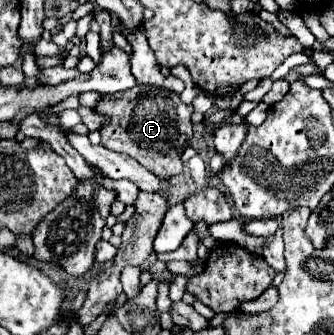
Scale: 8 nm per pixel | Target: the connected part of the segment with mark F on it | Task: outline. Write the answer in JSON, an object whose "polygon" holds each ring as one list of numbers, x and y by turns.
{"polygon":[[137,84,133,90,101,96,97,110,109,116,109,122,103,124,99,130,101,144,105,148,121,154,129,154,159,178,171,178,183,172,181,154,189,144,189,138,193,136,191,130,193,106,183,104,177,94,155,86]]}

